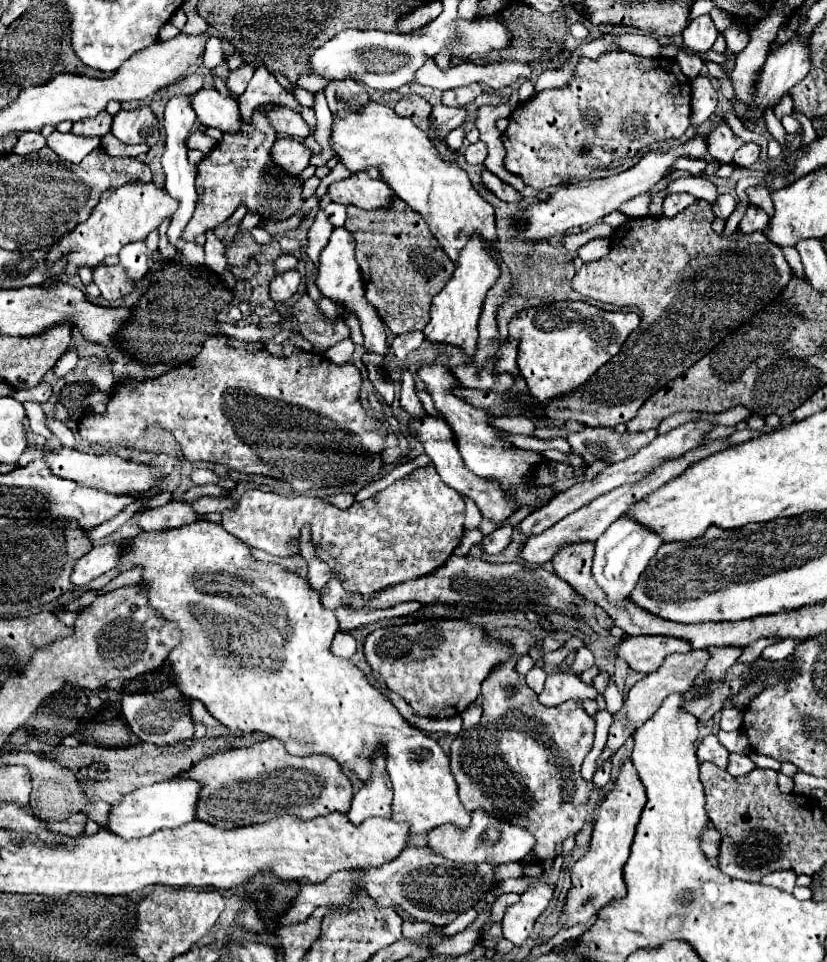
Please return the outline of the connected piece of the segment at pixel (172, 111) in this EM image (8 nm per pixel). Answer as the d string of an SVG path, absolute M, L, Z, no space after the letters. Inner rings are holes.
M174 95L168 105L166 105L166 111L164 111L164 129L166 129L166 151L162 155L162 167L164 167L164 173L166 173L166 191L180 201L180 207L178 211L172 215L170 219L170 227L168 227L168 239L170 243L186 257L186 261L190 265L204 265L204 247L198 245L196 242L180 241L180 233L186 225L186 219L192 217L194 209L196 209L196 167L192 167L188 163L188 147L186 147L186 137L190 135L192 127L194 127L194 121L196 121L196 113L192 109L192 95Z

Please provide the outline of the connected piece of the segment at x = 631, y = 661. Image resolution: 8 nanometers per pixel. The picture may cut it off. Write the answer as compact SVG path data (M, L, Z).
M638 635L620 641L616 647L610 647L606 653L624 659L634 671L648 675L656 671L664 657L670 653L688 653L692 647L684 639L662 637L662 635Z

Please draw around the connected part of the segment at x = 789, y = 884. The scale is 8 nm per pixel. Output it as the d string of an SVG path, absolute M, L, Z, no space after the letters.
M780 869L780 871L774 871L770 873L768 877L764 877L760 883L764 885L772 885L772 887L778 887L786 893L792 893L792 889L796 887L796 873L792 869Z

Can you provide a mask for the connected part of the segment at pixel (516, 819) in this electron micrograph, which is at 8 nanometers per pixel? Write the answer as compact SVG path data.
M516 659L506 661L484 681L482 719L478 725L456 735L450 745L450 761L464 809L468 813L482 809L490 817L530 831L536 837L536 845L530 851L528 863L540 865L548 859L556 859L558 843L564 843L568 837L576 837L582 831L584 823L594 819L594 811L604 797L604 789L594 787L594 783L582 779L580 775L582 761L592 749L592 717L580 705L540 705L536 693L526 685L524 677L514 671L514 665Z

